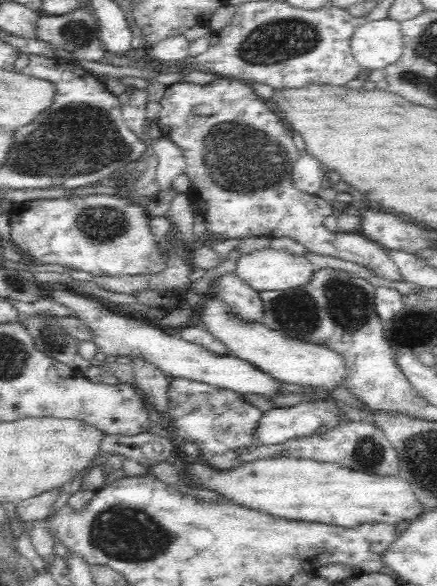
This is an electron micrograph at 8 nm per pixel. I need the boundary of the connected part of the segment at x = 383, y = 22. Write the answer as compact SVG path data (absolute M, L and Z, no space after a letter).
M384 18L365 21L353 31L350 52L363 71L382 70L401 55L399 22Z

